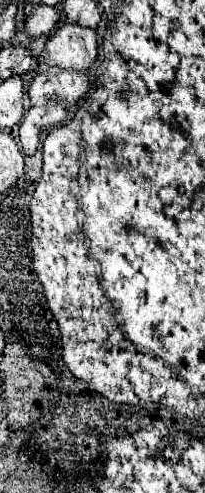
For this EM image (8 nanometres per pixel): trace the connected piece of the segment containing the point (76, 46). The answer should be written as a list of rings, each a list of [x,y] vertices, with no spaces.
[[[60,24],[48,38],[42,58],[44,58],[46,66],[58,66],[58,68],[66,68],[66,70],[86,72],[94,64],[96,52],[98,50],[96,50],[96,32],[94,30],[82,28],[78,24]]]

